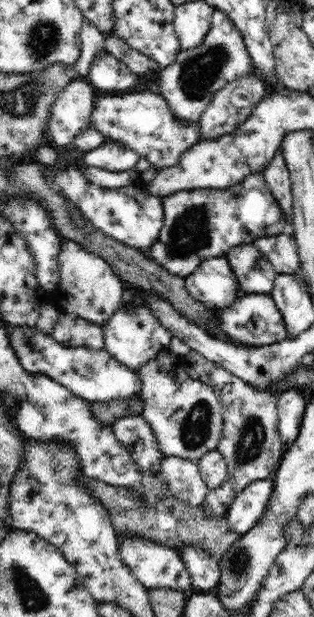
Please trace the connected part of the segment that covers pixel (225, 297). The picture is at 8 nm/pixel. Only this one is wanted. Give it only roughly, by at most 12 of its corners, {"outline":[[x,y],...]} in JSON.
{"outline":[[225,257],[201,261],[184,277],[189,294],[209,309],[242,296]]}

